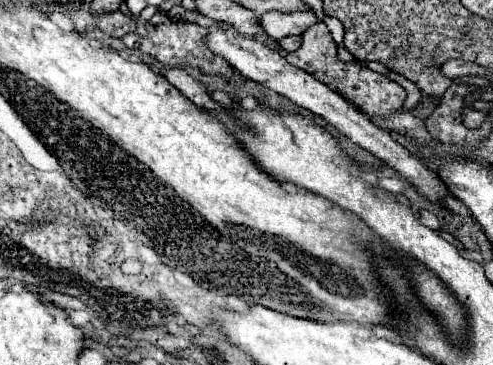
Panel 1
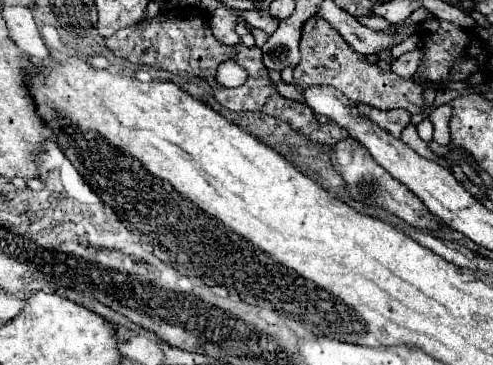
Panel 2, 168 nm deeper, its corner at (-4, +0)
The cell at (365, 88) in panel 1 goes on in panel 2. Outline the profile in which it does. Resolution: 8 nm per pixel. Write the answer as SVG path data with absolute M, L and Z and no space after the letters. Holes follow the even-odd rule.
M318 15L310 17L302 27L300 55L300 63L294 67L294 83L300 87L332 85L356 103L364 103L382 111L402 107L410 113L418 113L424 105L420 85L416 85L412 79L402 79L392 71L382 71L378 65L370 65L364 55L350 51L338 31L334 31L334 27L330 27L324 19L318 19Z

